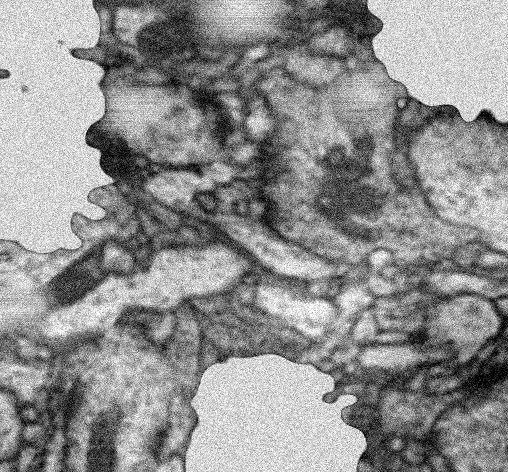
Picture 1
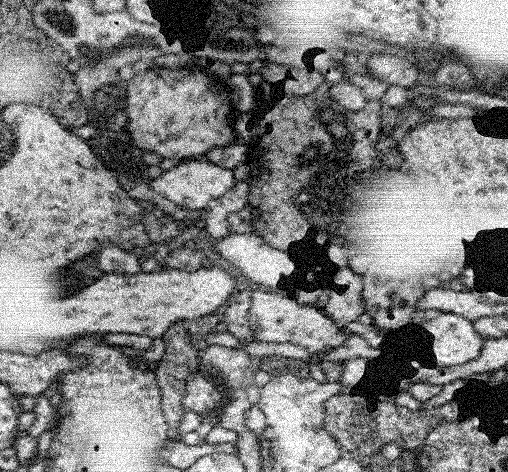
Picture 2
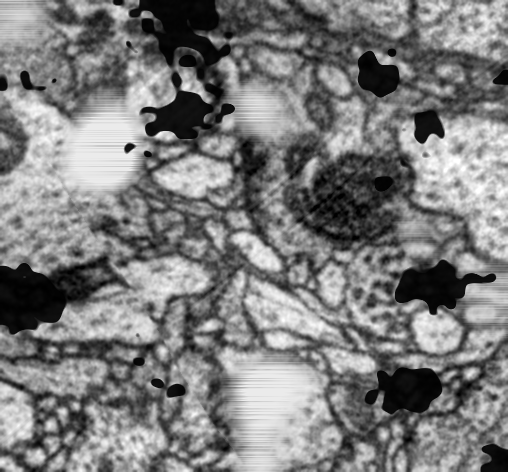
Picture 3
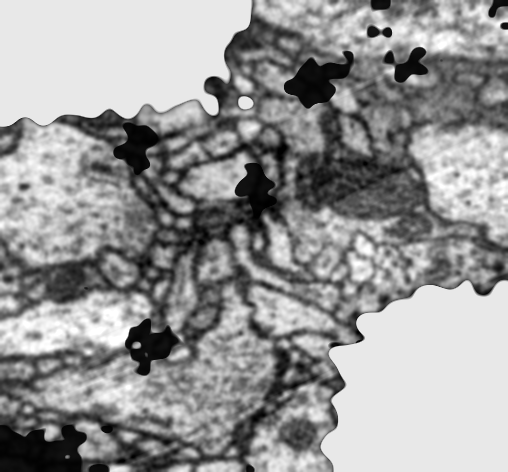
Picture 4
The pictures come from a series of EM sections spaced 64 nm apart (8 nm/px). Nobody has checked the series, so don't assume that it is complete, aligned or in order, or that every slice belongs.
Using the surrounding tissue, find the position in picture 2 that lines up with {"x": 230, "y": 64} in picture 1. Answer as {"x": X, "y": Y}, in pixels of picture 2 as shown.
{"x": 244, "y": 46}

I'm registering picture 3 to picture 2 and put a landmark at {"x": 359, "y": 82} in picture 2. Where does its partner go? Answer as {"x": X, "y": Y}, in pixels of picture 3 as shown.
{"x": 347, "y": 68}

